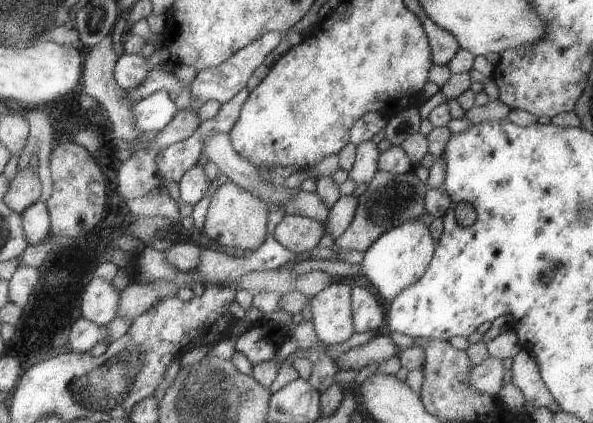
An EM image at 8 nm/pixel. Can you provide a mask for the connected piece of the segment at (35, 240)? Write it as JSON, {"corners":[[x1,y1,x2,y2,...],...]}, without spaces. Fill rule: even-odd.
{"corners":[[39,200,29,205,20,215,26,242,29,246,42,243,50,233,50,219,46,205]]}

